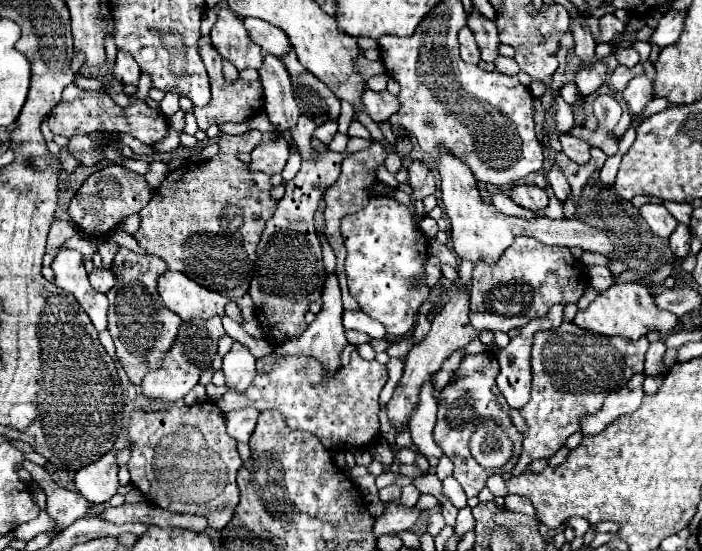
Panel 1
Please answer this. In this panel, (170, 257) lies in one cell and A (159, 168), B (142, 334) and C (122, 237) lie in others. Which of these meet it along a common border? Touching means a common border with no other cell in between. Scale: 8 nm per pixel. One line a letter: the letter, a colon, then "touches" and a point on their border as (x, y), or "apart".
A: touches (162, 181)
B: touches (160, 258)
C: touches (139, 244)

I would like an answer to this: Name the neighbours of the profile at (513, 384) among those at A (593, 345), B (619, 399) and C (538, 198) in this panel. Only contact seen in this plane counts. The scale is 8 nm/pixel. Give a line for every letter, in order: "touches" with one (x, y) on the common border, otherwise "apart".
A: touches (530, 362)
B: apart
C: apart

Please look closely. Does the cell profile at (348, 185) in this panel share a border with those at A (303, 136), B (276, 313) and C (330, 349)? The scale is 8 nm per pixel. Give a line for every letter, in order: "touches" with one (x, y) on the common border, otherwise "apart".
A: apart
B: touches (341, 165)
C: touches (340, 290)

